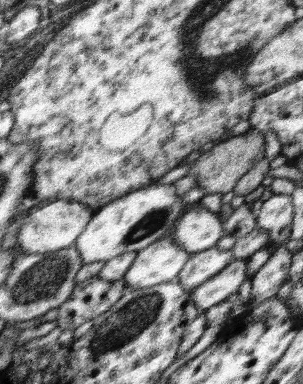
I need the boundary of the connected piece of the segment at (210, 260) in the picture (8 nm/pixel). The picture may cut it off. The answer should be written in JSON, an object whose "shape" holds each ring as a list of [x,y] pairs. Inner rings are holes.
{"shape":[[[214,246],[205,251],[191,255],[188,263],[180,272],[180,283],[185,290],[191,290],[199,287],[205,281],[218,275],[224,267],[233,262],[232,249],[219,249]]]}

